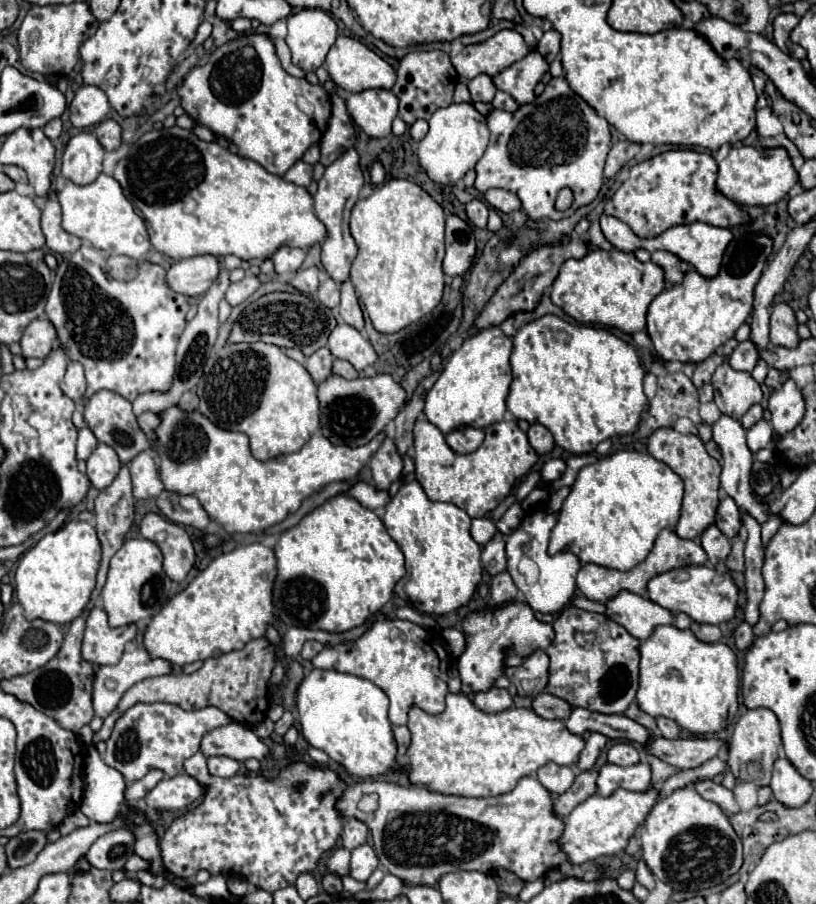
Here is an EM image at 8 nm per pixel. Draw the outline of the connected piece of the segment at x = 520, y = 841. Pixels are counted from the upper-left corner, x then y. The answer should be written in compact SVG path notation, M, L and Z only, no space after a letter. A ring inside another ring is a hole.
M523 777L517 787L505 795L487 797L487 799L469 799L459 795L443 795L427 787L401 787L387 781L359 781L345 787L341 797L335 801L335 809L343 819L355 817L363 821L373 837L375 855L385 871L399 877L409 885L437 885L439 879L451 871L481 871L493 875L497 869L509 869L519 875L523 881L535 881L543 877L545 871L559 867L565 857L557 853L553 837L561 833L561 819L549 817L549 793L541 789L541 783L531 777ZM365 795L377 795L377 809L373 813L363 813L357 809L357 803Z

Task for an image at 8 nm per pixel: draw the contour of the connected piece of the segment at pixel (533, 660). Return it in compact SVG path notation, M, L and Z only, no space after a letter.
M535 649L531 655L523 657L521 665L517 667L503 667L507 679L517 687L519 695L541 693L547 687L547 669L549 657L543 649Z

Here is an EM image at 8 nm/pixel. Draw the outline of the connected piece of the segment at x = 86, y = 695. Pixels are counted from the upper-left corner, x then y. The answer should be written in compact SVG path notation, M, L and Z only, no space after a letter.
M85 615L77 617L63 639L59 653L41 669L31 671L27 675L19 675L7 681L1 681L1 689L5 693L13 693L17 699L33 705L37 711L53 717L63 729L79 733L83 725L87 725L95 713L91 707L91 689L93 689L93 665L83 661L81 657L81 633L85 629Z

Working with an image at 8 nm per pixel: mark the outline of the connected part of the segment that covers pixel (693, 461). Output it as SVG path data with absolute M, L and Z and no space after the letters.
M657 429L657 433L649 437L647 449L655 459L667 463L683 479L685 497L675 533L681 539L697 539L709 525L715 523L715 513L719 505L719 475L721 475L719 461L705 451L705 445L697 435L683 435L677 433L675 429Z

